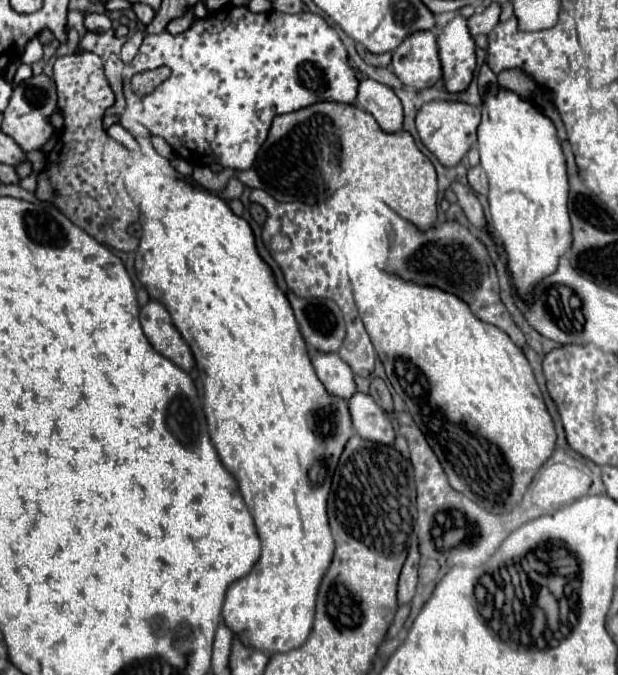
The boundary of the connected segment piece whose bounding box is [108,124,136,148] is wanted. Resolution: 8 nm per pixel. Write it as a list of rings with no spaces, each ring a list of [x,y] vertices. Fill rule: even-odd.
[[[120,124],[110,126],[110,128],[108,128],[108,134],[110,134],[114,140],[122,142],[124,146],[128,146],[128,142],[132,142],[132,148],[136,148],[136,140],[134,140],[134,138],[132,138],[132,134],[130,134],[126,128],[122,128]]]

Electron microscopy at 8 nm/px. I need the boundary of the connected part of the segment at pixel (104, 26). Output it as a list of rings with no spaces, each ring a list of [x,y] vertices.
[[[86,14],[86,28],[90,30],[98,30],[104,32],[110,28],[110,18],[106,14]]]

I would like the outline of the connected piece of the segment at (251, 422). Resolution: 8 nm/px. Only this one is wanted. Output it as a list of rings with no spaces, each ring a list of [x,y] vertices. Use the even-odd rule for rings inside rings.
[[[130,166],[126,172],[126,178],[124,178],[124,184],[126,184],[126,190],[132,196],[134,204],[140,210],[138,222],[142,226],[142,238],[140,238],[140,246],[138,246],[138,254],[136,254],[138,280],[146,286],[152,300],[158,300],[168,308],[174,326],[178,328],[178,332],[184,336],[184,340],[192,348],[196,368],[200,370],[200,378],[204,384],[204,414],[210,438],[212,438],[212,442],[220,454],[222,464],[238,480],[242,498],[244,498],[246,506],[250,508],[250,514],[256,522],[256,530],[258,530],[258,536],[262,542],[262,554],[260,554],[258,562],[254,564],[254,568],[250,570],[250,574],[232,582],[228,592],[226,592],[226,600],[224,600],[224,608],[222,608],[224,624],[232,632],[238,632],[238,636],[240,636],[240,640],[244,640],[244,644],[252,644],[254,648],[260,648],[266,654],[290,652],[292,648],[300,648],[300,644],[304,644],[304,640],[312,632],[316,592],[318,592],[320,580],[326,574],[326,570],[332,562],[332,556],[334,556],[334,540],[332,540],[332,534],[328,528],[326,500],[328,500],[328,492],[330,492],[332,472],[336,470],[340,452],[344,450],[344,444],[348,442],[348,438],[354,432],[352,422],[350,422],[350,414],[348,414],[348,404],[344,398],[328,394],[324,384],[318,380],[314,366],[312,366],[312,360],[310,360],[310,354],[308,354],[308,346],[306,346],[306,342],[300,334],[300,328],[296,324],[292,306],[290,306],[286,294],[278,288],[270,266],[260,258],[260,254],[256,250],[254,232],[242,216],[236,216],[218,194],[208,192],[208,190],[198,190],[182,178],[164,176],[164,174],[146,174],[146,172],[140,172],[136,166]]]

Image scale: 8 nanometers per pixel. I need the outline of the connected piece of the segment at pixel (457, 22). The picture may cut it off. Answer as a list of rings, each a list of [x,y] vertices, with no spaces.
[[[458,14],[452,22],[448,22],[442,28],[438,38],[438,50],[446,90],[448,92],[466,90],[466,86],[472,80],[472,72],[476,68],[474,56],[476,44],[472,34],[468,32],[464,16]]]

